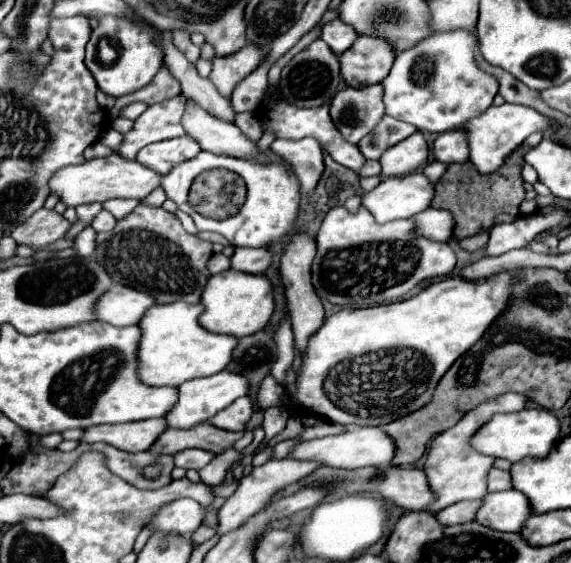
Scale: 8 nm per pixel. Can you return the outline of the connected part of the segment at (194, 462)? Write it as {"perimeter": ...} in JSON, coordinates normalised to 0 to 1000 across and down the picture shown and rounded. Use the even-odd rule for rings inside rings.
{"perimeter":[[[340,796],[340,799],[312,803],[312,806],[305,810],[305,824],[315,828],[315,831],[326,831],[326,835],[329,835],[329,831],[350,835],[350,831],[357,831],[371,813],[375,813],[371,803],[357,803],[357,799]]]}

